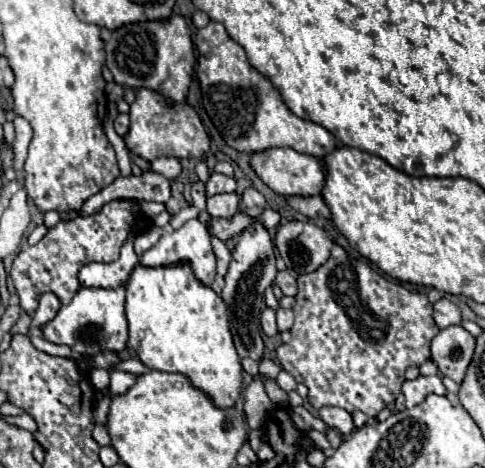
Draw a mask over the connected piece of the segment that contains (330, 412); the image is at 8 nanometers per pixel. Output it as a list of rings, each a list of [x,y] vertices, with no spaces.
[[[322,407],[320,411],[320,419],[332,427],[332,429],[338,429],[342,435],[350,435],[354,431],[354,423],[352,423],[352,415],[344,409],[338,409],[338,407]]]

